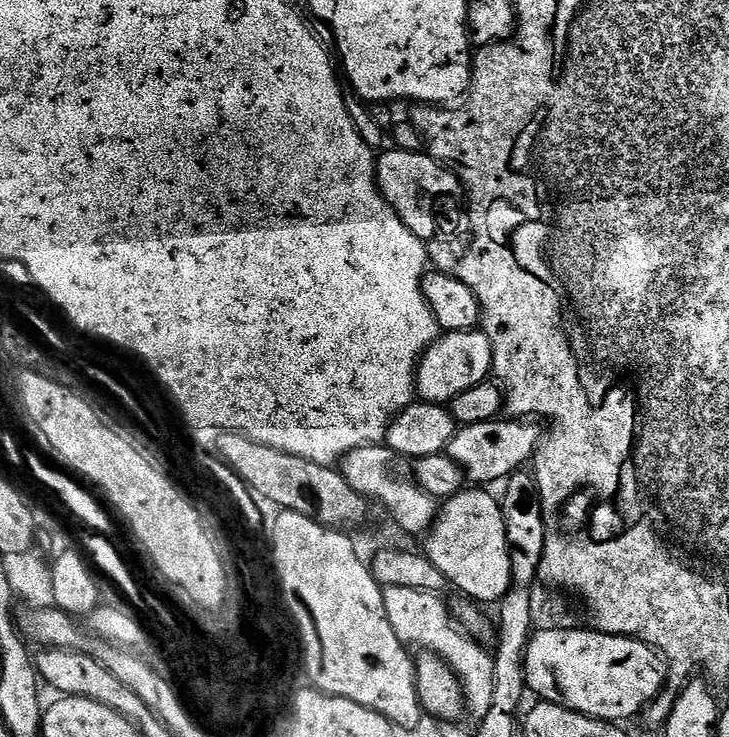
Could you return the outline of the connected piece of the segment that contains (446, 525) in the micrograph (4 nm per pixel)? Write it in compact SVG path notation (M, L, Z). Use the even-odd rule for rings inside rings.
M472 486L467 490L461 490L457 496L451 496L449 500L439 505L436 513L436 521L432 523L427 533L423 551L427 558L445 575L447 583L467 599L479 602L481 605L495 605L503 600L509 588L512 587L512 567L510 566L510 550L506 538L506 522L504 521L504 510L499 499L491 496L491 491L481 490Z

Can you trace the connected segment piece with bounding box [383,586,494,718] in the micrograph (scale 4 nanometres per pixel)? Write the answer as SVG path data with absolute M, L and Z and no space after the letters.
M387 586L384 588L383 605L399 640L406 646L418 646L429 650L447 661L456 671L456 676L464 686L466 708L473 717L485 716L494 702L494 658L491 651L481 641L476 641L455 620L451 607L442 600L439 593L418 591L417 589Z

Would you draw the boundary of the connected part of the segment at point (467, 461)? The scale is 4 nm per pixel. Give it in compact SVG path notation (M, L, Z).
M497 418L490 422L478 422L457 427L446 454L464 471L465 477L476 486L499 485L514 472L521 471L536 455L542 443L541 425L525 422L520 418Z

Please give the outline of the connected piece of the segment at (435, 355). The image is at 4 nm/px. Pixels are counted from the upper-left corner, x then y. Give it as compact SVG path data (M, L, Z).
M482 330L449 332L434 341L416 368L416 394L423 403L447 405L492 376L492 343Z

